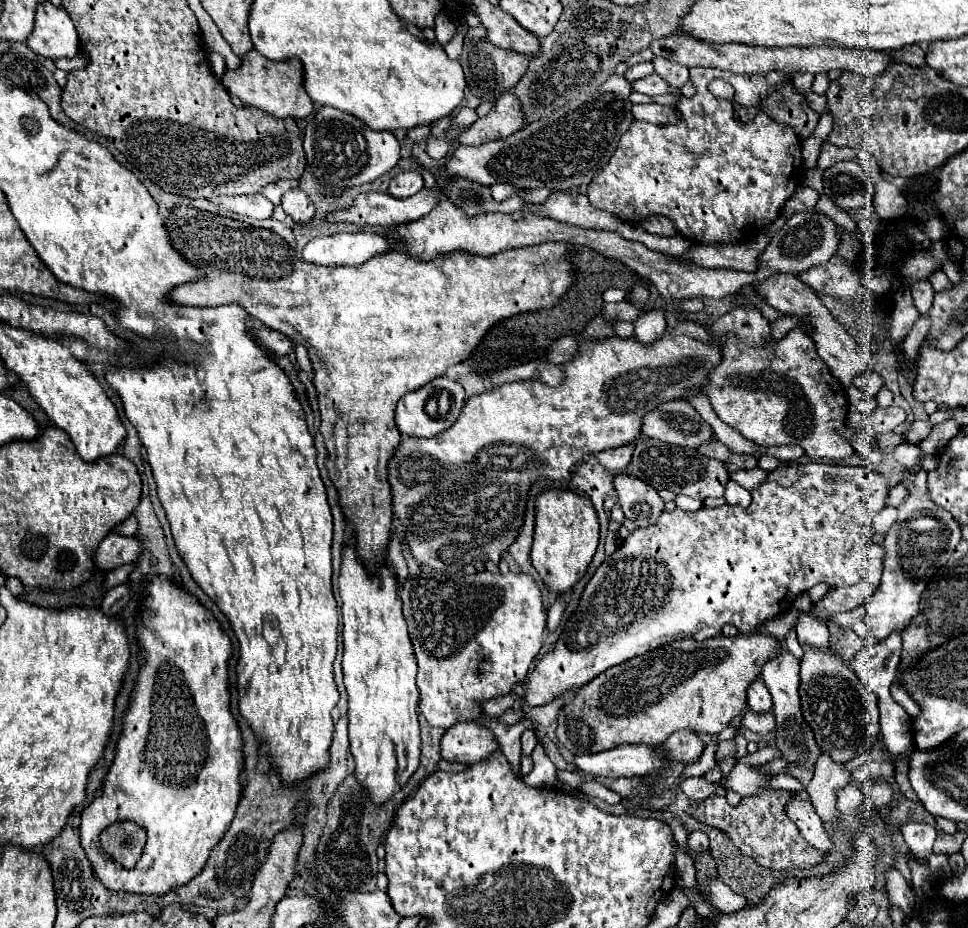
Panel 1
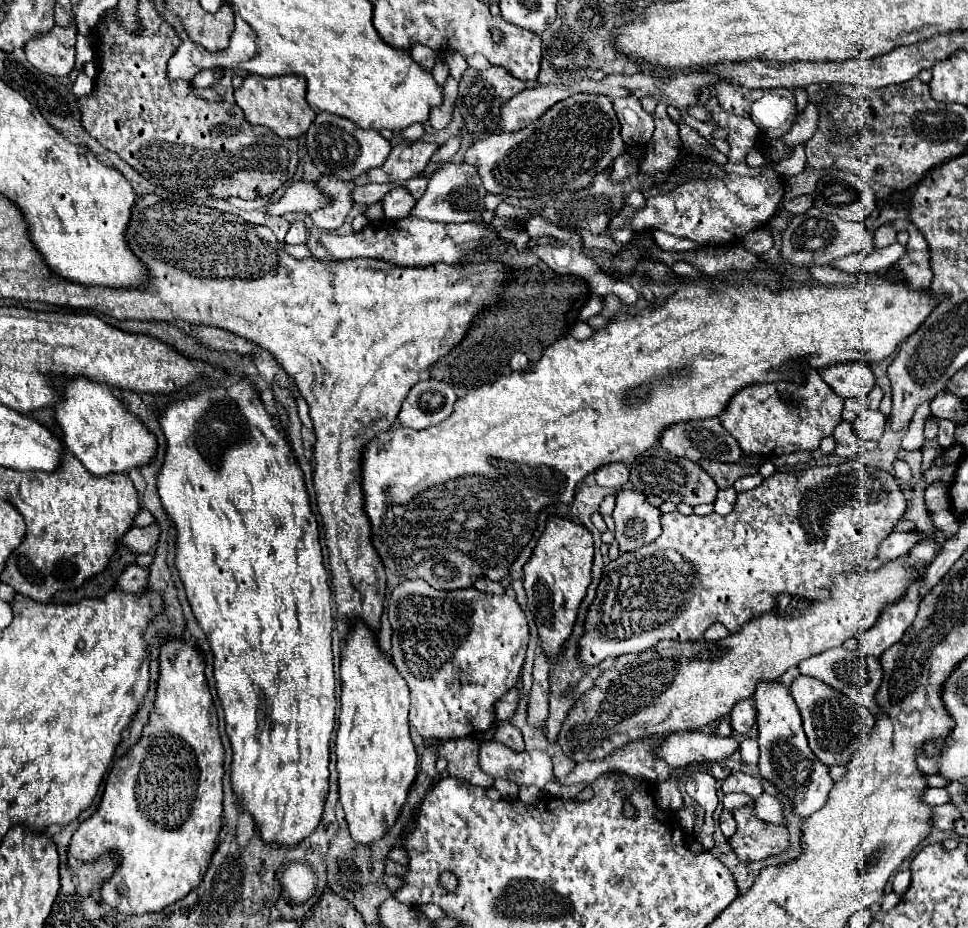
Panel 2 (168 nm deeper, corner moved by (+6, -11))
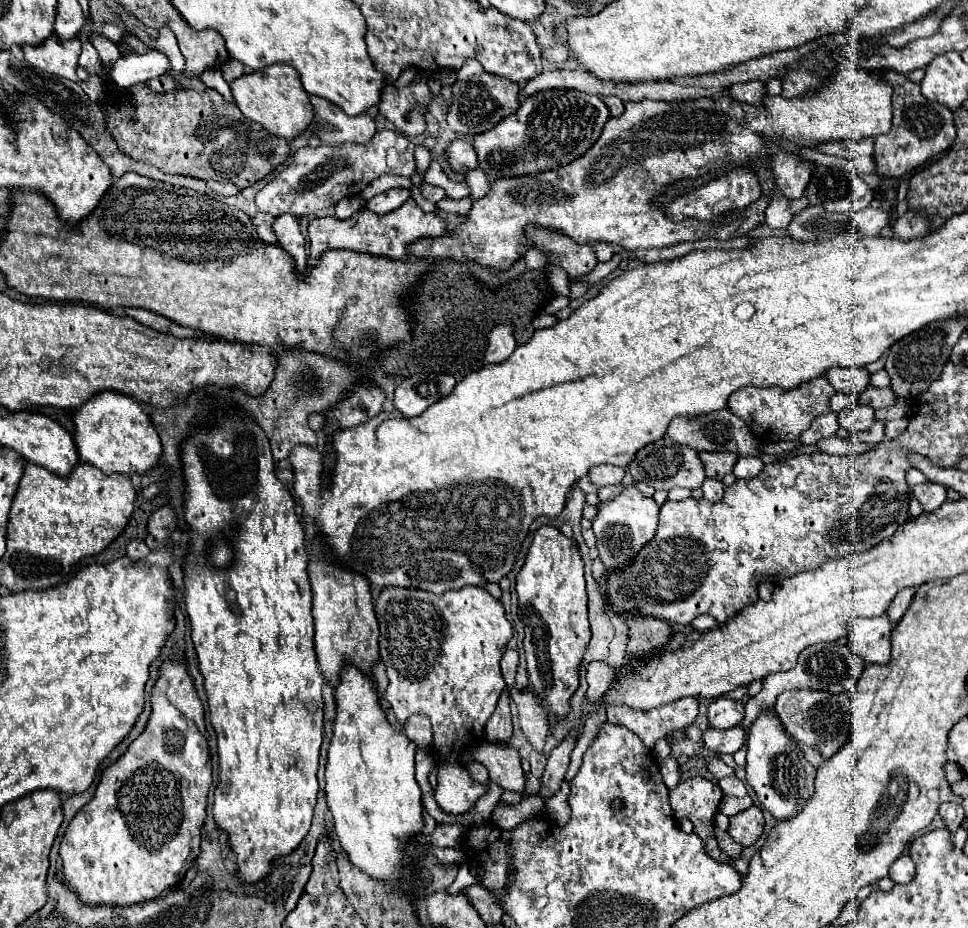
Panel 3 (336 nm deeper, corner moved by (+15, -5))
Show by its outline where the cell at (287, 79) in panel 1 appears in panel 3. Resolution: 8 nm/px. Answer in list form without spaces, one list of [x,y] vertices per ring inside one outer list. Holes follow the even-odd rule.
[[[269,65],[261,71],[247,73],[229,85],[241,113],[247,119],[263,125],[269,133],[277,137],[285,137],[289,141],[297,137],[301,131],[305,131],[309,121],[313,119],[313,107],[309,103],[309,95],[301,87],[301,79],[291,65]]]

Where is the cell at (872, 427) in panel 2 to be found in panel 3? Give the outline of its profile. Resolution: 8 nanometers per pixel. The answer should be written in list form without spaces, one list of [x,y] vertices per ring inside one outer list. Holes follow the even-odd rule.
[[[855,403],[853,407],[847,407],[845,411],[839,413],[839,425],[845,427],[847,431],[851,431],[851,433],[869,429],[873,419],[875,419],[873,407],[867,407],[867,405],[861,405],[861,403]]]

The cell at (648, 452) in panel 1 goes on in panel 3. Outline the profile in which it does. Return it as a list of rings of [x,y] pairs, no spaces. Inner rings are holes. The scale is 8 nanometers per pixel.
[[[661,437],[661,439],[653,441],[653,443],[645,445],[643,449],[639,449],[635,453],[635,459],[629,463],[627,469],[633,475],[635,483],[643,481],[653,489],[663,489],[663,491],[671,491],[673,487],[699,489],[701,483],[705,481],[703,463],[699,461],[697,451],[693,451],[691,447],[685,447],[685,445],[677,445],[669,437]]]

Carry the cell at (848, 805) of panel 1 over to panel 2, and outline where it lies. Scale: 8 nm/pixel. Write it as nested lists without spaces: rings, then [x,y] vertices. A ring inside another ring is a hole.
[[[764,681],[754,693],[756,707],[756,725],[758,725],[758,743],[760,743],[760,761],[758,769],[764,779],[768,779],[780,793],[792,801],[792,811],[800,817],[808,817],[818,811],[830,793],[830,773],[828,767],[816,759],[810,751],[806,735],[802,731],[800,713],[790,697],[790,691],[780,683]]]

